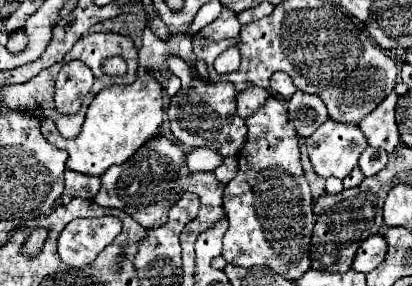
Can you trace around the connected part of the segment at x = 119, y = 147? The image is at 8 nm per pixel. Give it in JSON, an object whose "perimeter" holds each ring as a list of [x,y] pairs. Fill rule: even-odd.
{"perimeter":[[[138,68],[138,78],[132,86],[110,86],[94,96],[88,106],[86,120],[82,124],[82,132],[74,140],[60,138],[52,120],[44,120],[40,130],[42,136],[56,148],[68,152],[66,166],[74,172],[88,174],[88,176],[102,176],[110,166],[126,162],[140,146],[144,146],[150,138],[160,134],[160,124],[164,122],[164,108],[162,108],[162,86],[156,78]]]}

